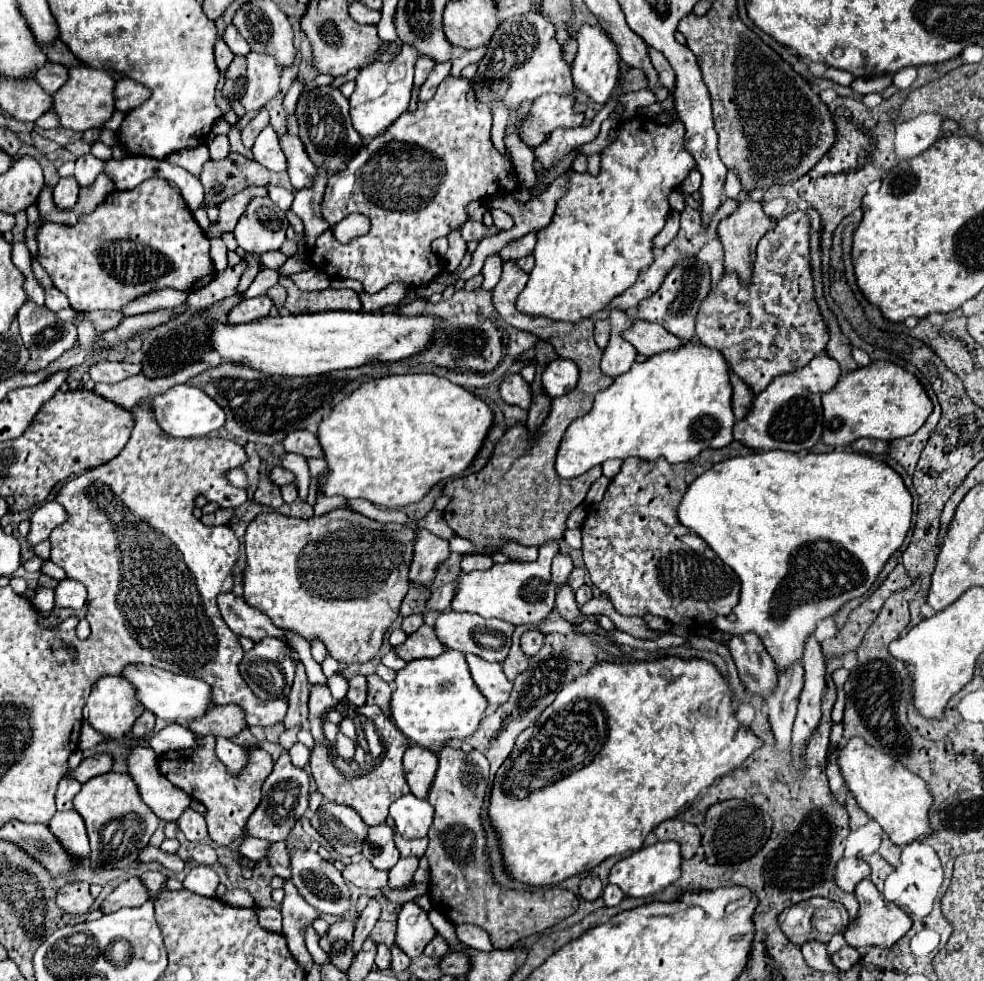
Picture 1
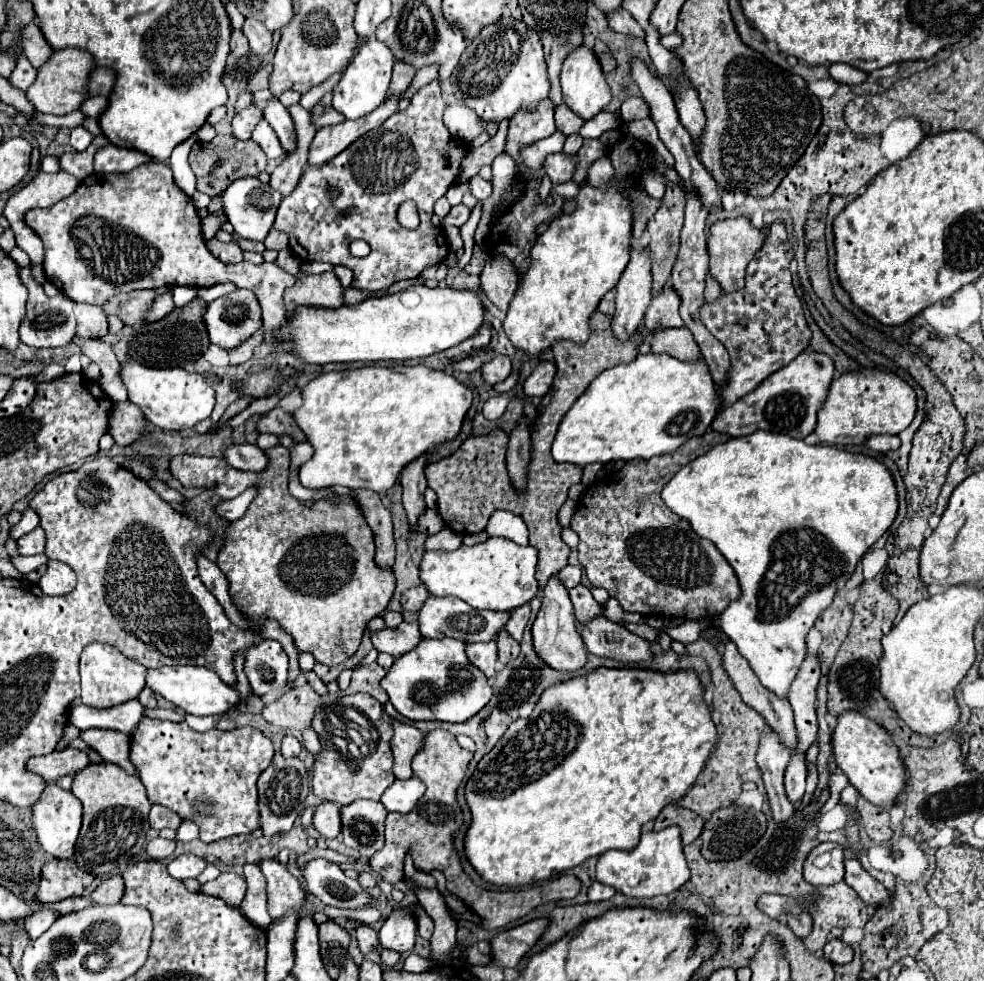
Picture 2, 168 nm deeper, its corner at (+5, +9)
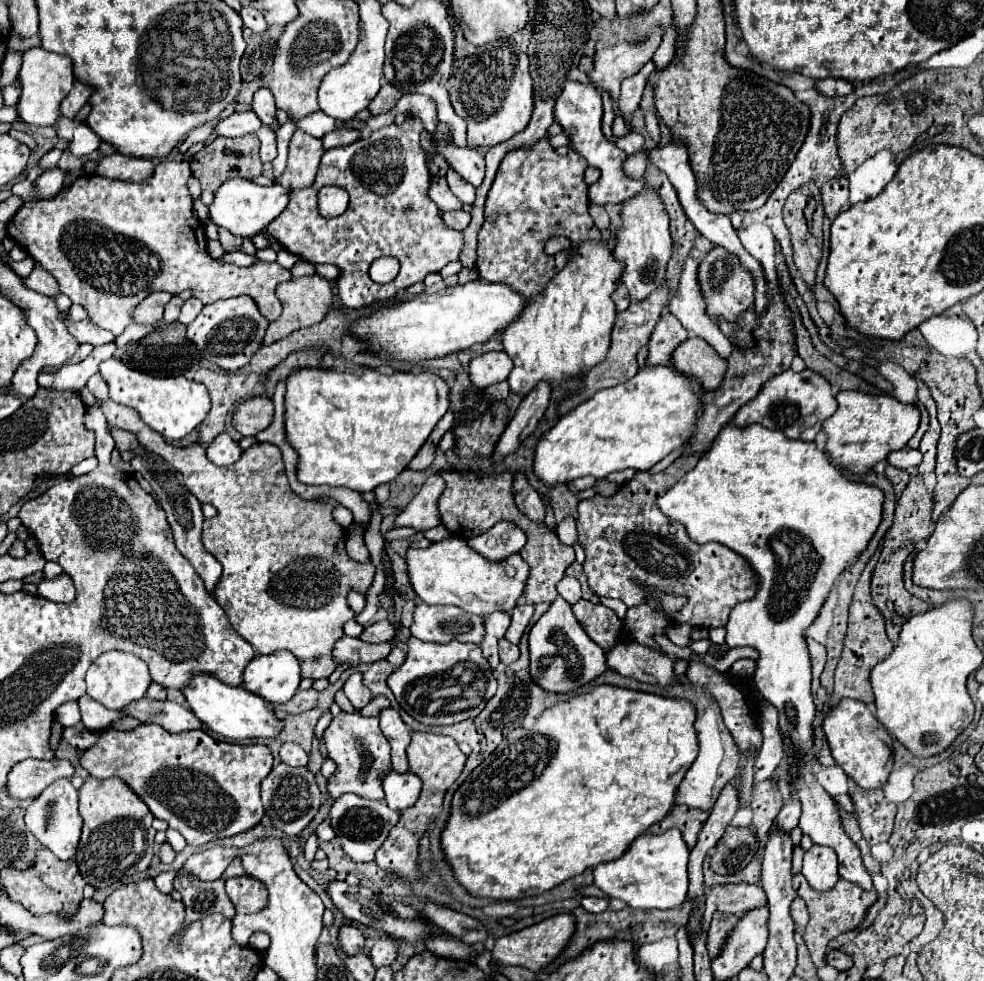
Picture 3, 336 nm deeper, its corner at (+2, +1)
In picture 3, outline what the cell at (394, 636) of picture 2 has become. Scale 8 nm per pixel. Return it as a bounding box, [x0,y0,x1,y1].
[333,636,399,668]

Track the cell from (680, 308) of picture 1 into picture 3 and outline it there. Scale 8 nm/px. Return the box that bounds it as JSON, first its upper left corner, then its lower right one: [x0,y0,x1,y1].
[647,312,687,366]

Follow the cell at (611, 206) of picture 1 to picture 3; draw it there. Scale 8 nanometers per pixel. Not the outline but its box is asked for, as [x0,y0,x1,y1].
[503,240,621,396]

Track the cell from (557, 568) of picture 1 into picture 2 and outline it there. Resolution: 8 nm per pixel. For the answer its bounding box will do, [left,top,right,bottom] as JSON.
[532,574,586,670]

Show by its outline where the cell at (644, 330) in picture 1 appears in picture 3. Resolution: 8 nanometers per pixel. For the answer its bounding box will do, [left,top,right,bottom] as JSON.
[673,338,727,390]

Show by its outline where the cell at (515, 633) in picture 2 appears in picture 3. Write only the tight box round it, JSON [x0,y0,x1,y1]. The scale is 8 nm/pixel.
[505,604,533,644]

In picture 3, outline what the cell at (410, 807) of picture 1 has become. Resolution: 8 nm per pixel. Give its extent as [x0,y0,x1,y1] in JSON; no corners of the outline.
[381,770,421,810]

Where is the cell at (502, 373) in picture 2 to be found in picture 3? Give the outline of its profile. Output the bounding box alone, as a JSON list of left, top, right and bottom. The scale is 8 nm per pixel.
[469,352,513,388]

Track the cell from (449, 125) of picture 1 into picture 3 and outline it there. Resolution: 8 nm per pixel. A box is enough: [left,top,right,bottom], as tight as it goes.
[267,116,463,308]

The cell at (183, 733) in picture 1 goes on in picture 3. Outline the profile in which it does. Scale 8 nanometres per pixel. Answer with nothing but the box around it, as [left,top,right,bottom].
[77,694,123,730]

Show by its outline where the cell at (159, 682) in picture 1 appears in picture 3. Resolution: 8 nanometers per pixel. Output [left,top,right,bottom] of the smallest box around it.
[183,674,283,740]

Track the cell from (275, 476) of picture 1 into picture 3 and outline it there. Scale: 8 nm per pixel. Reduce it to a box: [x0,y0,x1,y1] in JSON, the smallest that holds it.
[207,432,241,466]

